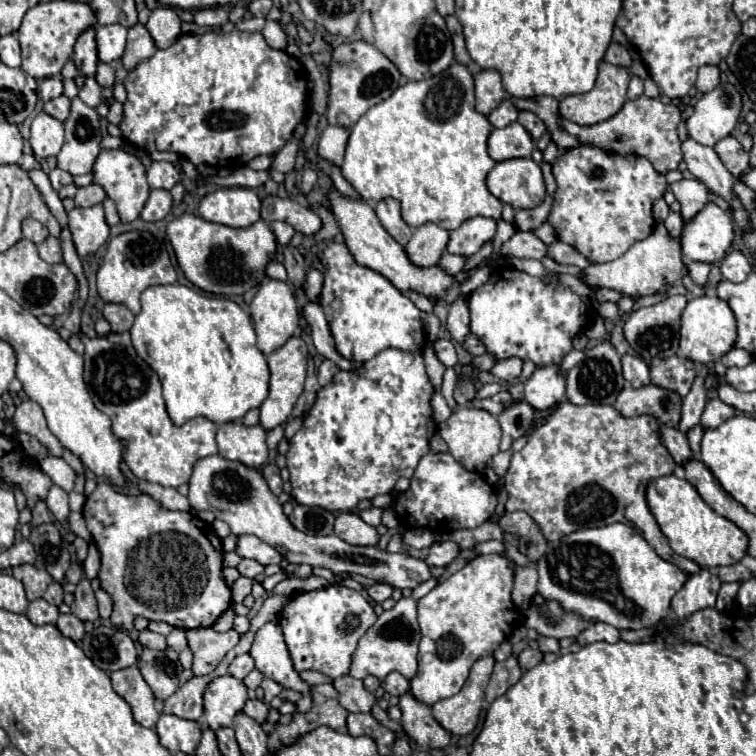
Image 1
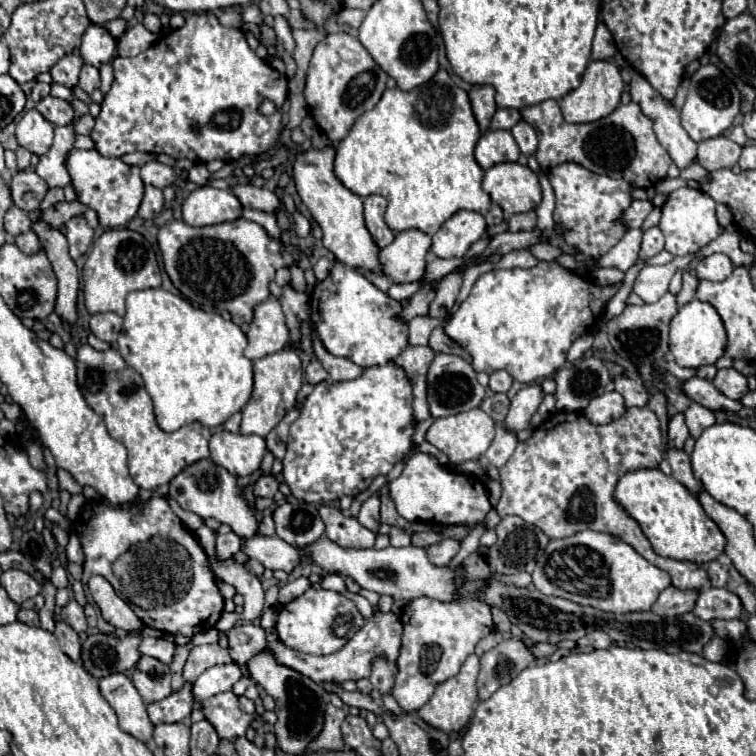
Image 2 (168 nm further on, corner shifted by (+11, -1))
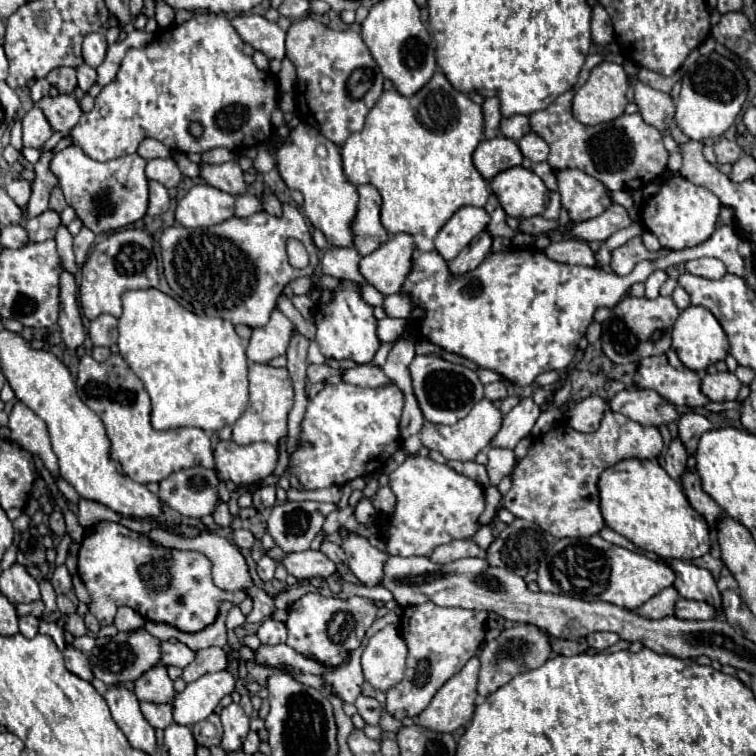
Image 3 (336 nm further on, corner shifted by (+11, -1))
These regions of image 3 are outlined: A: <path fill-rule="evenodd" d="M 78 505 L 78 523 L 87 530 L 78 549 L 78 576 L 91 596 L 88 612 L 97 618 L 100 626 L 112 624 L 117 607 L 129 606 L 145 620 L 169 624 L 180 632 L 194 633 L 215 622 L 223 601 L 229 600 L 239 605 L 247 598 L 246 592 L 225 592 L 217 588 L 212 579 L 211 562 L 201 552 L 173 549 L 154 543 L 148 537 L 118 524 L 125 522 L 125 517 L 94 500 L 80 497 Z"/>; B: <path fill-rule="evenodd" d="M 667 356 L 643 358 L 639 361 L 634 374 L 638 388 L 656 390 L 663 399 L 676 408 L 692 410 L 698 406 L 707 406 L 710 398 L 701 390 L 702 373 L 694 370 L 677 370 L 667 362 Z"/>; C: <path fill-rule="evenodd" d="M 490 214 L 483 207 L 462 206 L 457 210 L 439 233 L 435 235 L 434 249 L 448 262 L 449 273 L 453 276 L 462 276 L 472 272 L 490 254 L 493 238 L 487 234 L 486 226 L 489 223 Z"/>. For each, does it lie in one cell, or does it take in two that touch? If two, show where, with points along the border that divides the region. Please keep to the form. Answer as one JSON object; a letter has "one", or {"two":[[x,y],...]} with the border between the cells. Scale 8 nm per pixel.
{"A":{"two":[[116,522],[100,519],[87,530]]},"B":"one","C":{"two":[[485,231],[481,231],[448,262]]}}

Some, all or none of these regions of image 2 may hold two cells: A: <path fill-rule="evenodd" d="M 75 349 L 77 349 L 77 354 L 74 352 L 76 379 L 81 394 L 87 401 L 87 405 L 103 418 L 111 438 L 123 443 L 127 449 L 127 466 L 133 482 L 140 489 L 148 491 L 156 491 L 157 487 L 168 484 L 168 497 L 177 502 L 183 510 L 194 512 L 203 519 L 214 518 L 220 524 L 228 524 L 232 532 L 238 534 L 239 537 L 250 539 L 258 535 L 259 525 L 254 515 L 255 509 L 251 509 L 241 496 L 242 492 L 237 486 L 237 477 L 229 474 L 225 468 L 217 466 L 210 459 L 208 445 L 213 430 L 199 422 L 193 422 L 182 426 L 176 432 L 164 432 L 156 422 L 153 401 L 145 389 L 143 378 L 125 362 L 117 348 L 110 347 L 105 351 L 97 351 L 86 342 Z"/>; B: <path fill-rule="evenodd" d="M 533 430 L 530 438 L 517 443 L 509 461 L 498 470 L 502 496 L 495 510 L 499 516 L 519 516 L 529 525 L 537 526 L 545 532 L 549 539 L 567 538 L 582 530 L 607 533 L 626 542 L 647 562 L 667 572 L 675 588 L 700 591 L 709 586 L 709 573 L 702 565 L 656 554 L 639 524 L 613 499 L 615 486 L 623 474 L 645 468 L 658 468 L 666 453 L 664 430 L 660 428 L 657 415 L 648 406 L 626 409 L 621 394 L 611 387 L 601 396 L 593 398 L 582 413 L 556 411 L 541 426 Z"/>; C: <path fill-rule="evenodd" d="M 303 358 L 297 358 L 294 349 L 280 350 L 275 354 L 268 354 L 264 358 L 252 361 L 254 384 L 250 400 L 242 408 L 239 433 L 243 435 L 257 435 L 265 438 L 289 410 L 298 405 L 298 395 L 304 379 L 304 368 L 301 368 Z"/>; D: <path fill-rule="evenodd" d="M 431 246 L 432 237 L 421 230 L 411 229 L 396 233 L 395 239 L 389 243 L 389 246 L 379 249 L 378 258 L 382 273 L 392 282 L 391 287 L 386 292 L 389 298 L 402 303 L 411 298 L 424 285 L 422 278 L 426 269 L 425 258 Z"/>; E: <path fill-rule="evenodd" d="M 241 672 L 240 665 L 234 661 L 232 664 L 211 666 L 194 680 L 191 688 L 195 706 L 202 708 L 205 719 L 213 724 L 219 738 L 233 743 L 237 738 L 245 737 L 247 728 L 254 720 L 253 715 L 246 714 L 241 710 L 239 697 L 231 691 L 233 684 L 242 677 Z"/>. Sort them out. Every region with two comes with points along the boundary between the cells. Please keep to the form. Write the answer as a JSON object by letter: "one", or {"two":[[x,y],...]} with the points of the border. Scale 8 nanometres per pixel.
{"A":{"two":[[209,459],[204,457],[187,465],[169,484]]},"B":{"two":[[626,409],[616,419],[601,425],[591,422],[581,413]]},"C":"one","D":{"two":[[421,280],[406,283],[392,283]]},"E":{"two":[[230,691],[221,691],[212,695],[200,706]]}}

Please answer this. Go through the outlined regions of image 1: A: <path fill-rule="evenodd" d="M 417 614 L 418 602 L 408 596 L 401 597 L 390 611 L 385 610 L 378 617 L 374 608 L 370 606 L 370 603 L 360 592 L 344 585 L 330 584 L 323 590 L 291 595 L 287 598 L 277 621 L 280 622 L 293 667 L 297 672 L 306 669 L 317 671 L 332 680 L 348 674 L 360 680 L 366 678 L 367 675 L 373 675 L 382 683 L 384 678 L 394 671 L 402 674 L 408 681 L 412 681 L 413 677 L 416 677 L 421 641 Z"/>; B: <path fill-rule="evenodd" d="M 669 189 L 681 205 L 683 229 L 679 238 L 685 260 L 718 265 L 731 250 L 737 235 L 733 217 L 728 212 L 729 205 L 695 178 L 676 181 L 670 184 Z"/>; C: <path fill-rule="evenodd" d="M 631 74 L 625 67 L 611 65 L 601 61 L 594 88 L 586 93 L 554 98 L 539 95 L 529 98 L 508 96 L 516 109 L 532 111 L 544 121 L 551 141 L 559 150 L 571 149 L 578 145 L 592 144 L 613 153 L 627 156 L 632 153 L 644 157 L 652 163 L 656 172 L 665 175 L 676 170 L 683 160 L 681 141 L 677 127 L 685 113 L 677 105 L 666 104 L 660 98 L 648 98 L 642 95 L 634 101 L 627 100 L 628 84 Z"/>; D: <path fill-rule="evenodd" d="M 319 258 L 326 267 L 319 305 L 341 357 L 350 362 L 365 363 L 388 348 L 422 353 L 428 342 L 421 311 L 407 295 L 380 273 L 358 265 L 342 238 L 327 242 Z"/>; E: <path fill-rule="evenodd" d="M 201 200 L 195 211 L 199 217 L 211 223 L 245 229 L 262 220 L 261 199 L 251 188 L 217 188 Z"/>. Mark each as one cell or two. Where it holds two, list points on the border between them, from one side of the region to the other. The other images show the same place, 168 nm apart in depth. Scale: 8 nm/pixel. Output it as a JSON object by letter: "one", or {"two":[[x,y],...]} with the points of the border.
{"A":{"two":[[378,617],[360,637],[351,654],[349,673]]},"B":{"two":[[727,211],[714,202],[708,202],[689,221],[683,224]]},"C":{"two":[[559,98],[559,113],[580,125],[590,125],[608,118],[621,107],[626,99]]},"D":"one","E":"one"}

